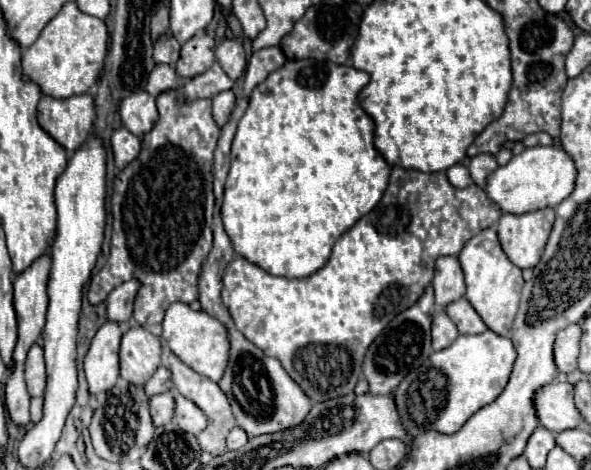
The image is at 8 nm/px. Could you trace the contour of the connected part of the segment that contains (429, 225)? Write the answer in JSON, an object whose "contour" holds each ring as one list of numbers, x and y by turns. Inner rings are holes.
{"contour":[[393,167,389,187,377,207,337,239,325,267,305,279,287,279,269,275,259,265,235,255,223,275,223,305,229,309,235,327,265,355,279,359,311,403,341,397,351,393,361,377,361,361,375,337,397,313,409,309,431,283,435,261,445,255,459,255,469,237,475,237,483,229,497,227,499,217,499,205,477,185,457,189,447,181,443,171,423,173]]}

